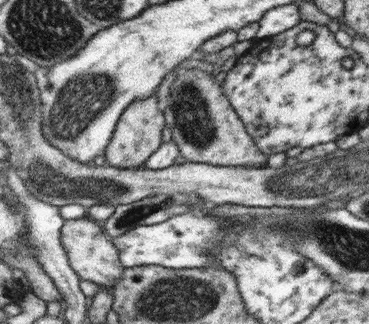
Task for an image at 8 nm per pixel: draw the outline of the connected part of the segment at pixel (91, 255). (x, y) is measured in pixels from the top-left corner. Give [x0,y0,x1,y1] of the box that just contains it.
[61,217,126,287]

